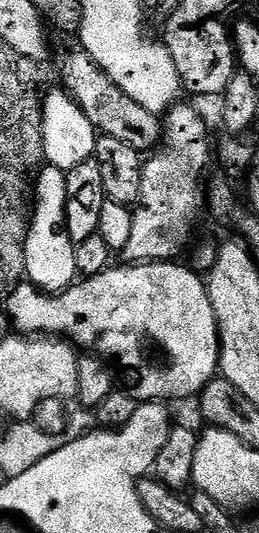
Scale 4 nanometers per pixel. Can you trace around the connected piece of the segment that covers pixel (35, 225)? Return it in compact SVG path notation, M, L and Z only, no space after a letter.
M42 167L35 176L35 199L31 204L29 233L25 239L25 276L28 283L50 294L65 291L79 276L75 266L75 245L65 228L66 210L65 173L57 168Z

